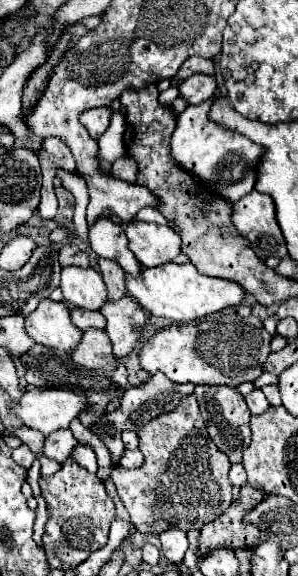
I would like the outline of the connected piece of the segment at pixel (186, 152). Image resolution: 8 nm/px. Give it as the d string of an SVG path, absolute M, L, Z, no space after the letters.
M211 100L199 106L187 106L185 112L177 116L177 126L171 136L171 158L175 166L193 174L201 184L205 184L209 192L215 192L225 200L237 202L255 186L255 170L263 148L239 132L221 128L215 122L211 124L211 120L207 118L209 108Z

